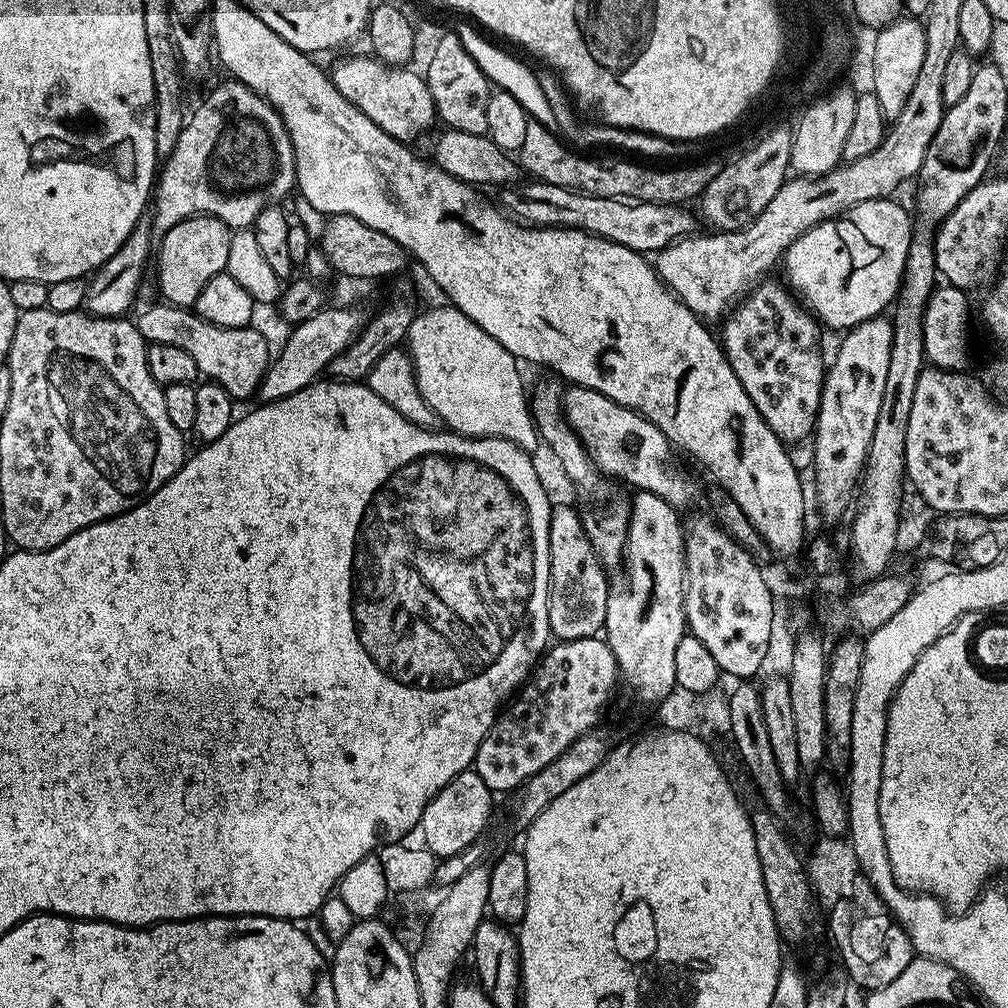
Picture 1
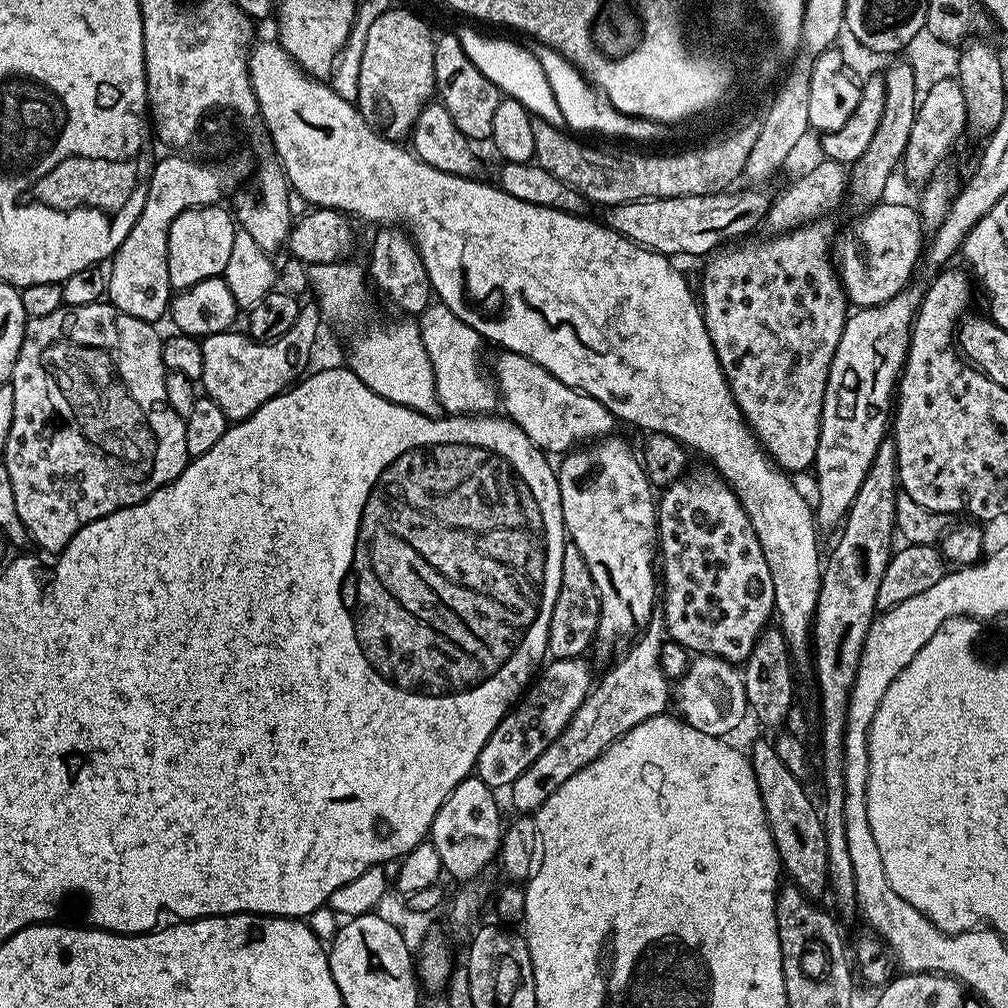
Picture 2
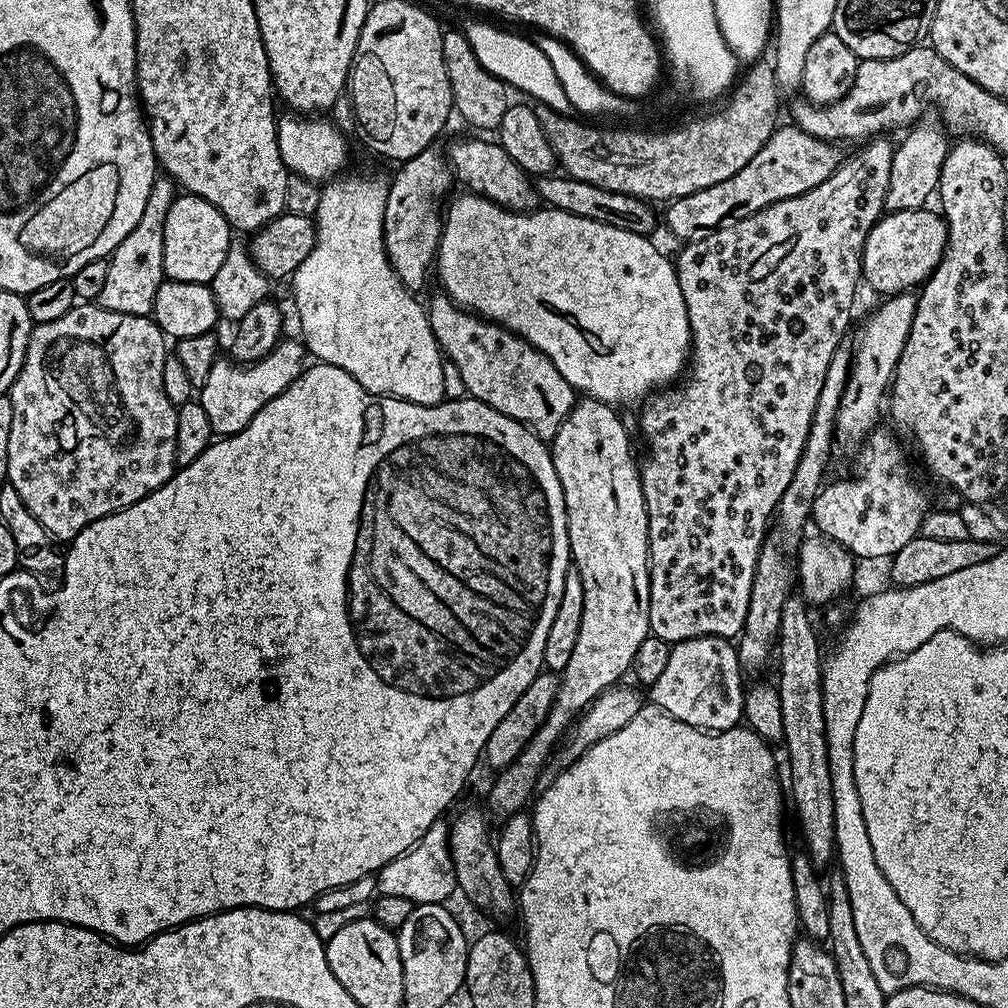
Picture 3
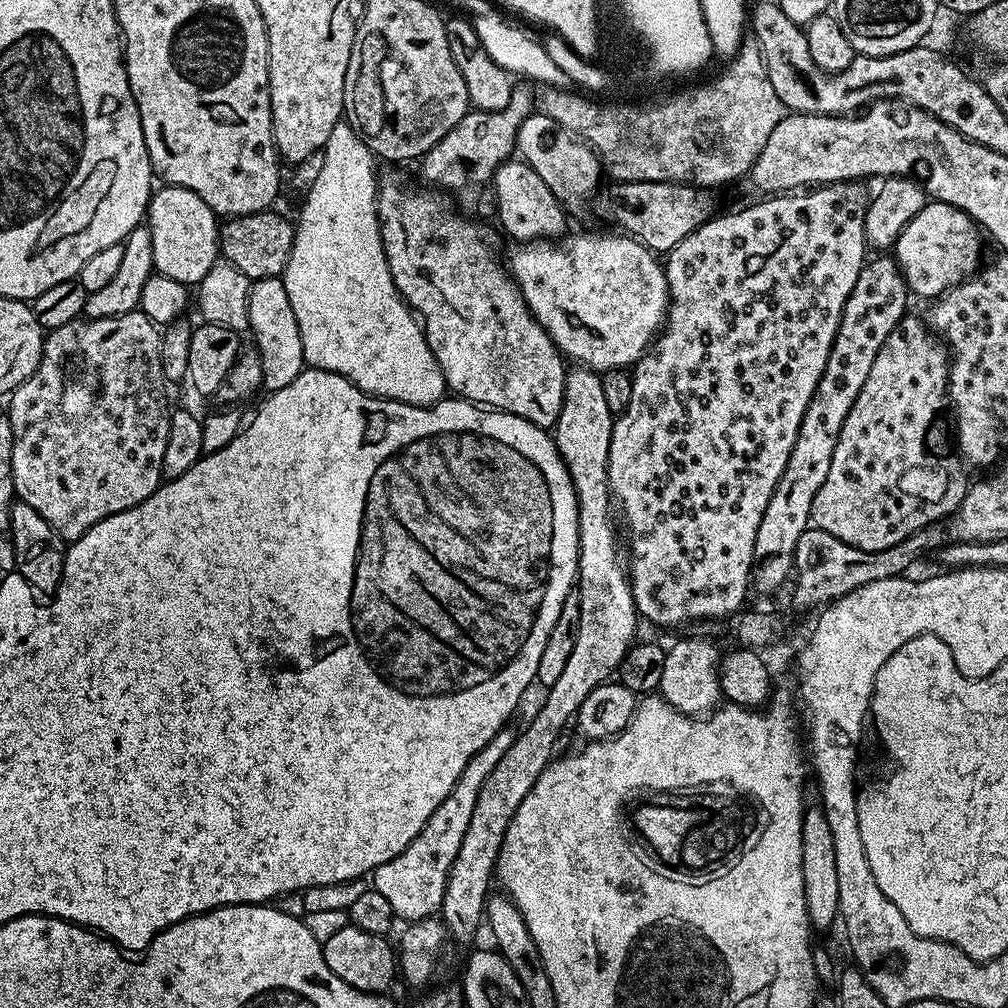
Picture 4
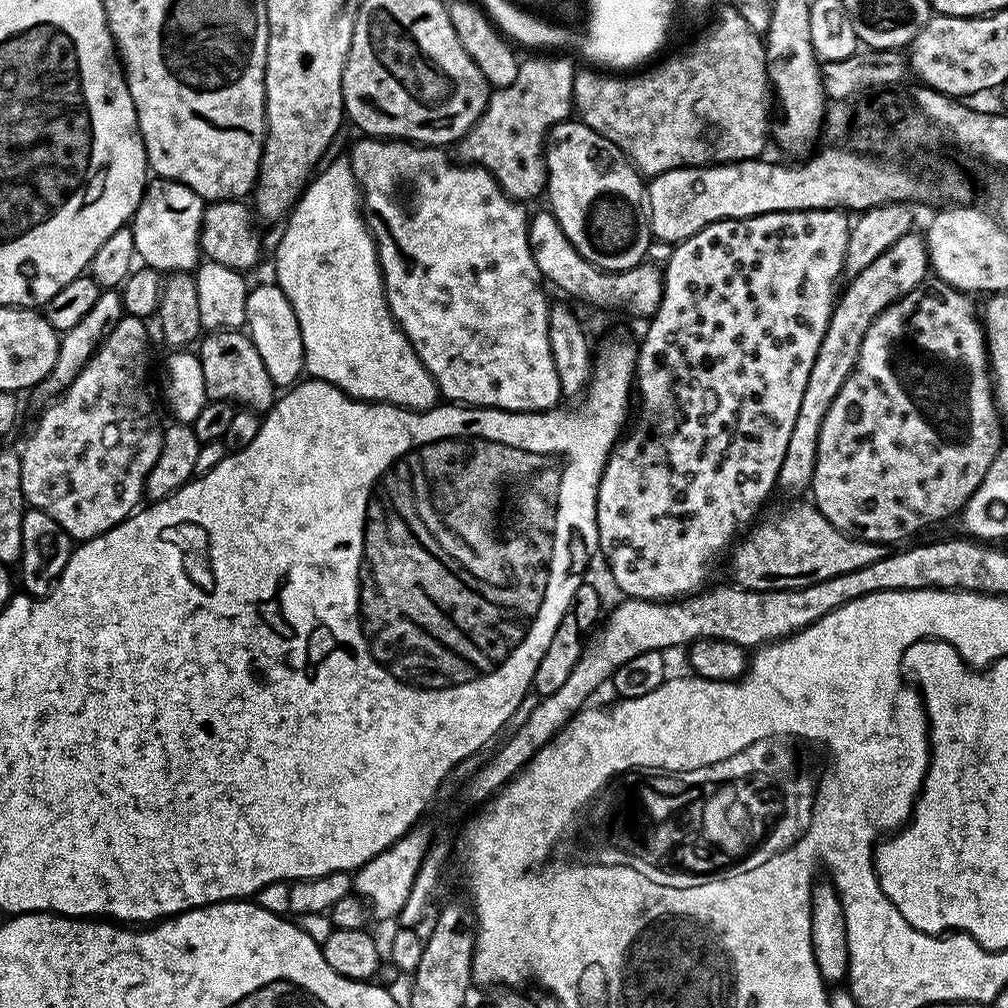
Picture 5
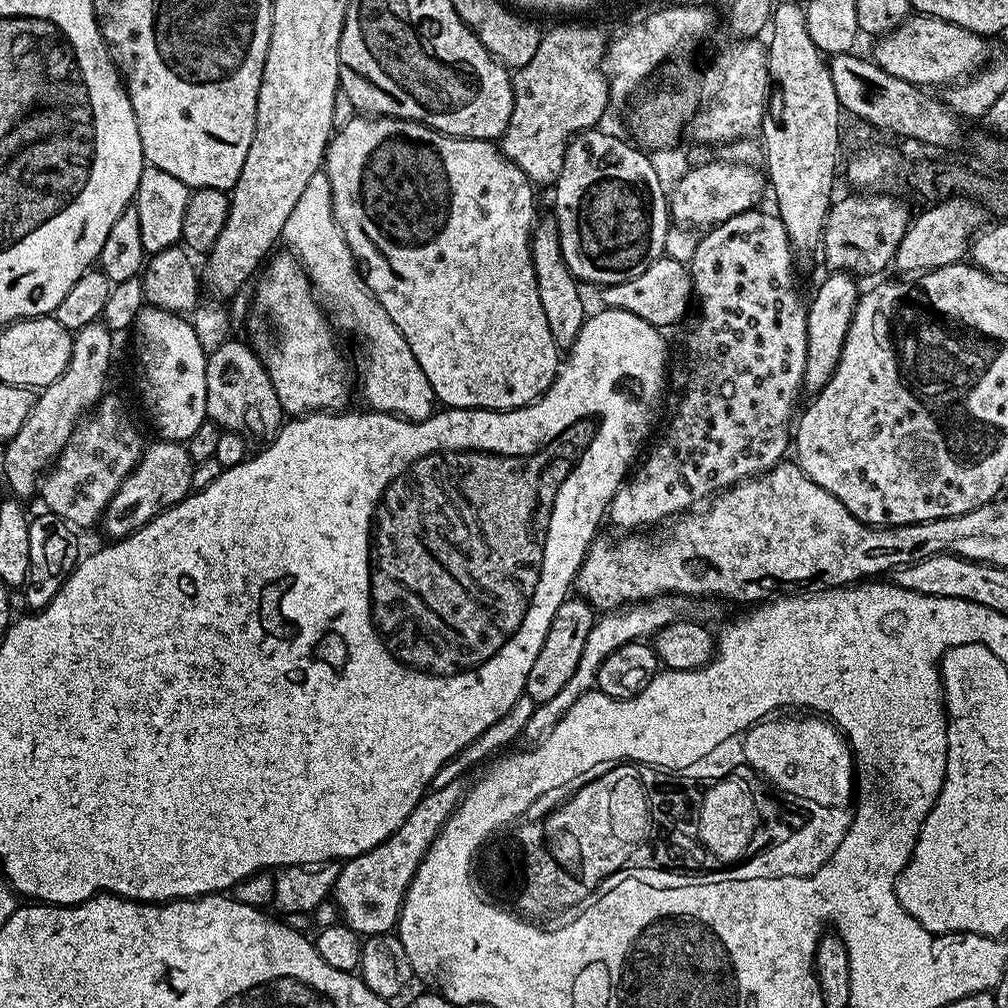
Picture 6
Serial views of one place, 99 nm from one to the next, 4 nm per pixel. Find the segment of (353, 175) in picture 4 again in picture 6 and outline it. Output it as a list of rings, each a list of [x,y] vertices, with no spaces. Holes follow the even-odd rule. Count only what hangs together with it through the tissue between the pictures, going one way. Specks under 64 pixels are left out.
[[[316,172],[302,189],[290,218],[286,218],[282,240],[287,251],[300,261],[315,295],[330,313],[331,323],[337,329],[349,328],[364,343],[368,353],[364,356],[364,385],[360,392],[368,403],[365,405],[373,412],[385,412],[402,420],[429,420],[438,404],[434,390],[398,326],[394,326],[386,310],[382,310],[375,296],[364,287],[356,259],[334,218],[327,172]]]

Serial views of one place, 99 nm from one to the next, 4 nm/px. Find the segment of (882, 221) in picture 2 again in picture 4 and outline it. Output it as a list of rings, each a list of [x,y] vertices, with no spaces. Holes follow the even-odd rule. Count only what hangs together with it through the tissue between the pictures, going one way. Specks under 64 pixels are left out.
[[[939,202],[925,203],[924,208],[910,218],[894,245],[894,259],[900,265],[909,293],[913,297],[936,298],[960,281],[967,280],[982,264],[980,236],[982,232],[976,221],[961,208]]]

